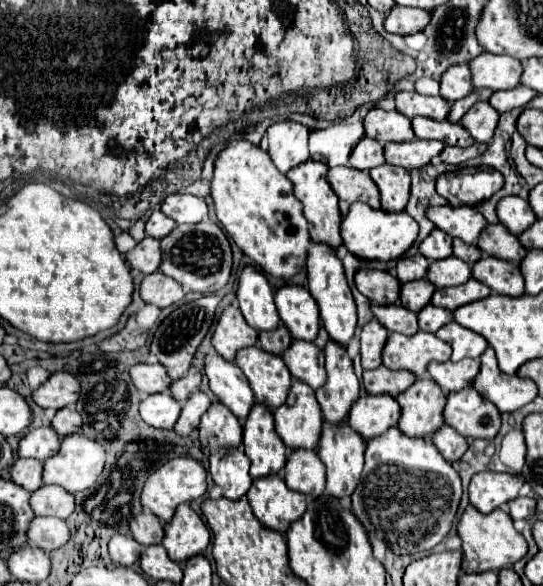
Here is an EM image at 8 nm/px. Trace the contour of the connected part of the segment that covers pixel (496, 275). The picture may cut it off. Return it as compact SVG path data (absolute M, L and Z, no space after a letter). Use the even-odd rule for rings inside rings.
M483 256L479 262L473 264L471 274L475 280L487 284L493 292L505 294L505 296L521 296L525 292L523 288L523 276L517 264L505 262L501 258Z

